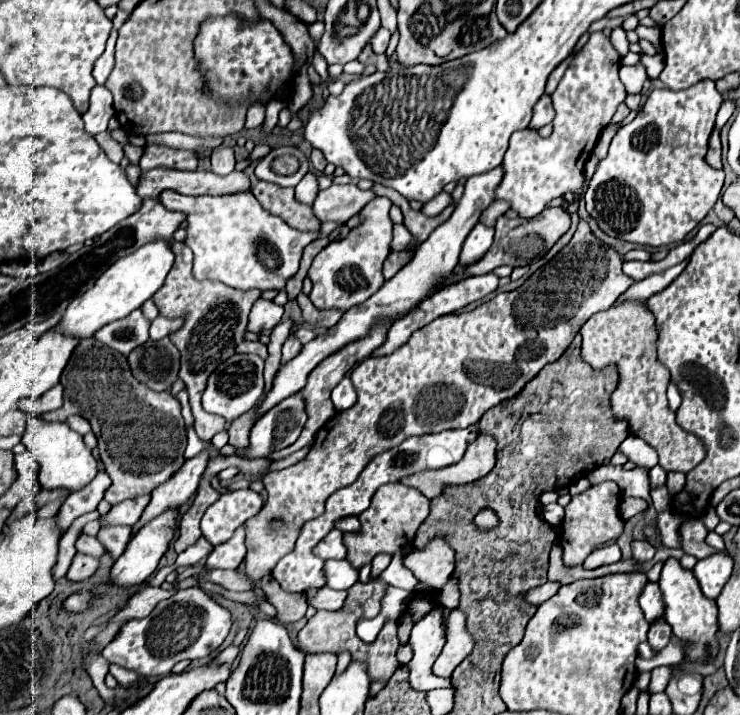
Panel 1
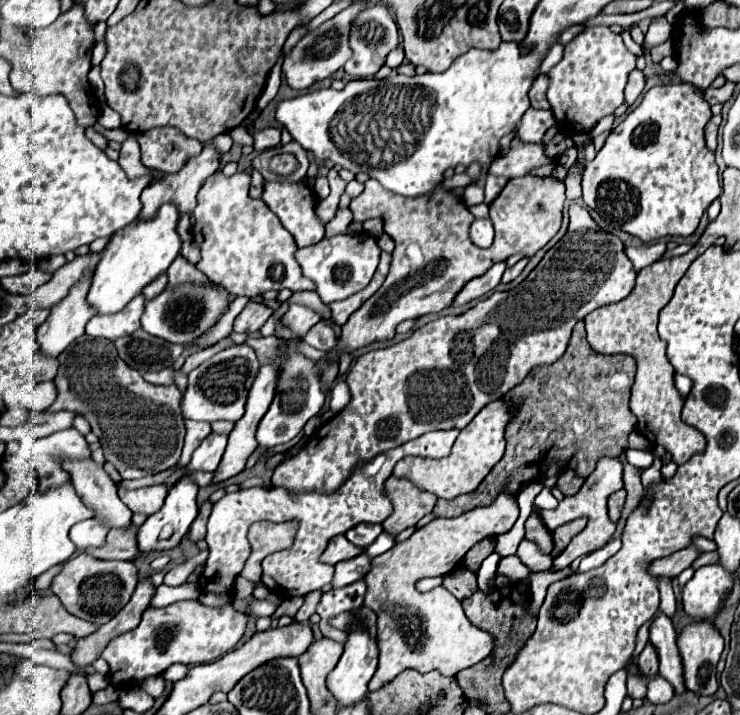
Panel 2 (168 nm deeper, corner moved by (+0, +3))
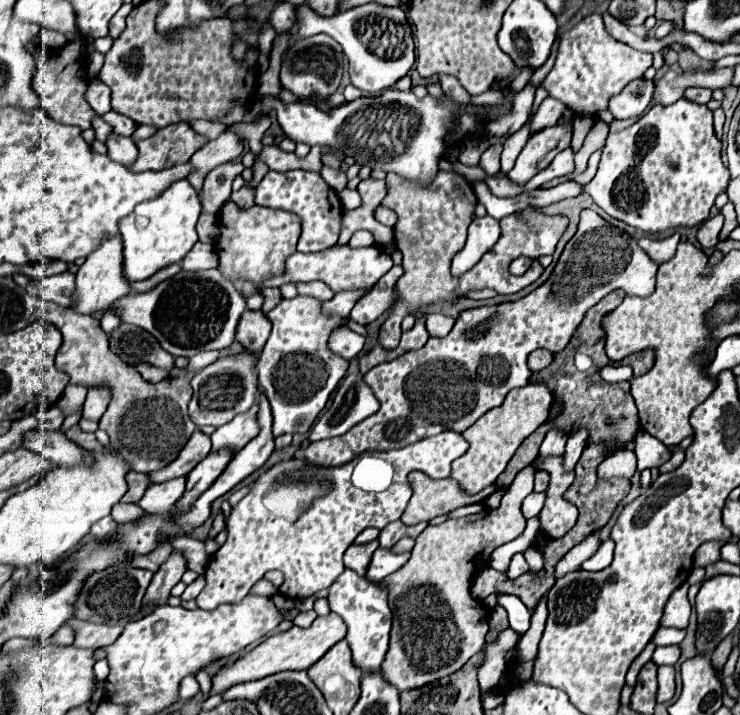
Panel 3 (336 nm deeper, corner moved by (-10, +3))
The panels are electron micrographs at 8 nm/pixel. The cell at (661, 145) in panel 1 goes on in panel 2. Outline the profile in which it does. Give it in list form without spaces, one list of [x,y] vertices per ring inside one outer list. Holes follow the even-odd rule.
[[[686,82],[650,88],[642,102],[612,128],[596,158],[586,164],[582,176],[584,204],[596,210],[610,226],[620,228],[642,242],[690,236],[698,228],[706,208],[720,196],[718,164],[714,152],[710,152],[704,142],[704,126],[710,118],[710,104],[706,102],[702,88]]]

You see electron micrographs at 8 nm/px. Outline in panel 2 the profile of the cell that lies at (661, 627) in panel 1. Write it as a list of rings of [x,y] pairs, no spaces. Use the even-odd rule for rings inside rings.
[[[648,642],[646,644],[646,648],[640,652],[640,656],[638,656],[638,668],[642,670],[642,674],[644,676],[654,676],[654,674],[658,674],[658,652],[656,652],[656,648],[654,648],[654,644],[652,642]]]

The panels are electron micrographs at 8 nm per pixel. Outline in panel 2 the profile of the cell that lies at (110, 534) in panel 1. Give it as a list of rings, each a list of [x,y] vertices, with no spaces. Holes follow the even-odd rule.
[[[82,460],[82,464],[70,464],[70,476],[74,476],[72,484],[82,502],[94,512],[96,520],[100,520],[108,528],[128,528],[132,524],[132,512],[120,502],[116,494],[116,484],[110,480],[102,466],[98,466],[94,460]]]

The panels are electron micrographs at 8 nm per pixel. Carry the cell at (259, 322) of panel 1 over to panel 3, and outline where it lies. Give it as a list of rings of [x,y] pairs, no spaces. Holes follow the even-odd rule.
[[[246,310],[242,320],[240,320],[240,328],[236,332],[236,340],[244,346],[246,352],[252,352],[258,360],[268,336],[270,336],[270,326],[268,320],[264,320],[264,314],[258,312],[250,312]]]

